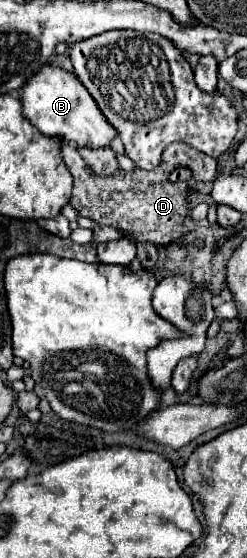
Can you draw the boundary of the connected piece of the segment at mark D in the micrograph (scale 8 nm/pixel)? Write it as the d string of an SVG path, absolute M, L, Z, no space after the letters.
M62 145L62 157L68 171L74 177L74 191L70 205L82 215L92 219L98 225L108 225L134 241L146 241L154 245L168 245L178 241L184 235L184 219L188 215L188 181L170 181L170 173L178 167L192 171L194 181L214 181L216 179L216 161L190 145L168 145L160 165L152 171L122 171L116 177L100 177L88 169L88 163L80 157L74 145Z

